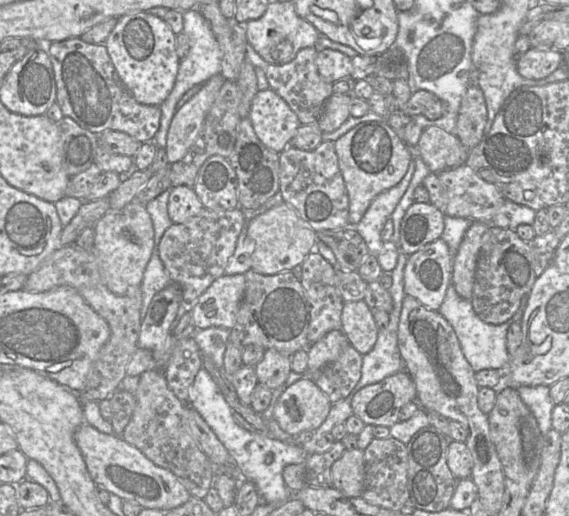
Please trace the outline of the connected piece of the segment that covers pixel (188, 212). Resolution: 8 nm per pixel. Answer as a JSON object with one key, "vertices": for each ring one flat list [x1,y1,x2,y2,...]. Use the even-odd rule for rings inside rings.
{"vertices":[[185,185,170,188,168,216,174,224,181,224,198,215,204,208,192,187]]}

